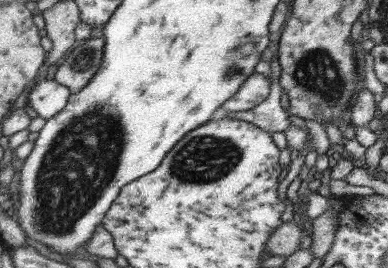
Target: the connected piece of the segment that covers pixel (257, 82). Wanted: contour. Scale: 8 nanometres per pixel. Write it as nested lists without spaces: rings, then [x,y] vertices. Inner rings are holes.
[[[254,72],[245,80],[239,90],[222,104],[221,110],[226,112],[243,112],[260,105],[271,92],[271,80],[264,74]]]

